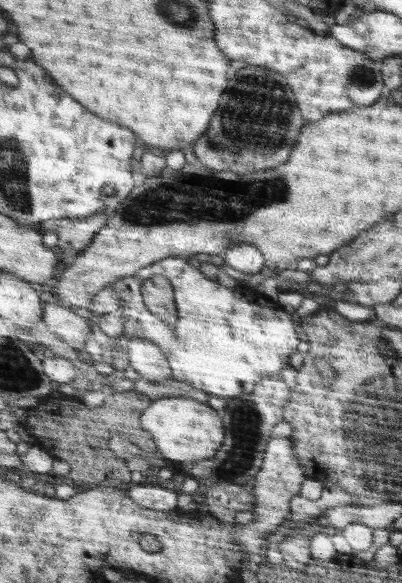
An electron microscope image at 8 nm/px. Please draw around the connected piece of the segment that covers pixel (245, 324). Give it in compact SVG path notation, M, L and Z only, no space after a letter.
M184 258L162 259L162 261L147 266L142 276L150 279L151 276L162 275L170 280L178 317L182 319L182 323L186 323L182 327L182 333L186 335L186 339L180 339L166 323L160 321L160 317L156 317L154 313L148 311L142 297L142 276L127 276L110 285L110 288L114 288L120 296L118 309L123 312L125 318L122 324L124 329L122 334L128 339L140 337L154 339L154 343L160 343L160 347L164 347L164 351L168 351L168 359L172 359L171 375L177 381L187 385L190 383L192 387L202 389L210 395L218 395L218 397L239 397L252 394L255 391L254 387L261 381L269 376L278 375L284 367L288 367L290 355L296 353L301 340L298 339L292 317L285 310L272 309L272 307L268 309L268 307L262 307L258 303L244 299L242 293L236 293L226 286L218 285L217 281L208 279L202 271L190 267L182 259Z

